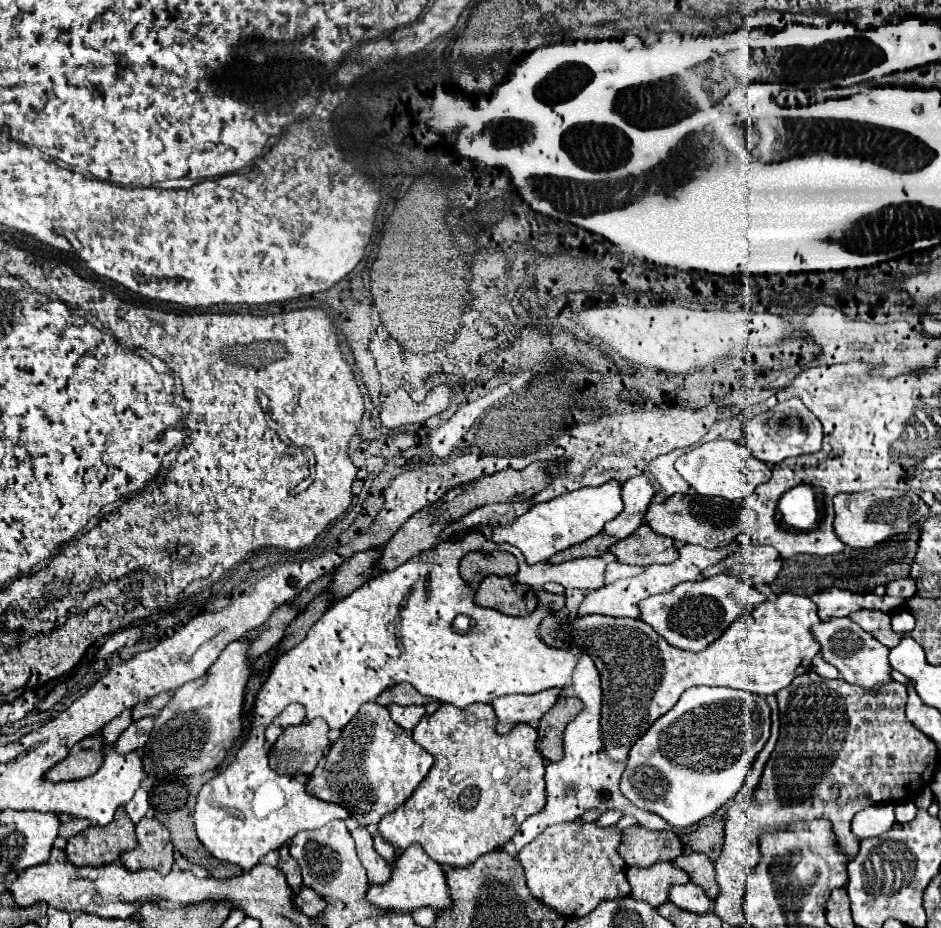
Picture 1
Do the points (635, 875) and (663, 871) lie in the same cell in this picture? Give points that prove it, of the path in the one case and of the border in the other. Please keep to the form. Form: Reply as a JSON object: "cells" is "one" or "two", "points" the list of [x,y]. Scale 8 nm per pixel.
{"cells":"one","points":[[649,875]]}

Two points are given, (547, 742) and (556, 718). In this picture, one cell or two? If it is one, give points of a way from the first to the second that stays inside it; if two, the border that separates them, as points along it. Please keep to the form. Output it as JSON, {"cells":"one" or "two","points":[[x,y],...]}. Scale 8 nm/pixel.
{"cells":"one","points":[[555,731]]}

